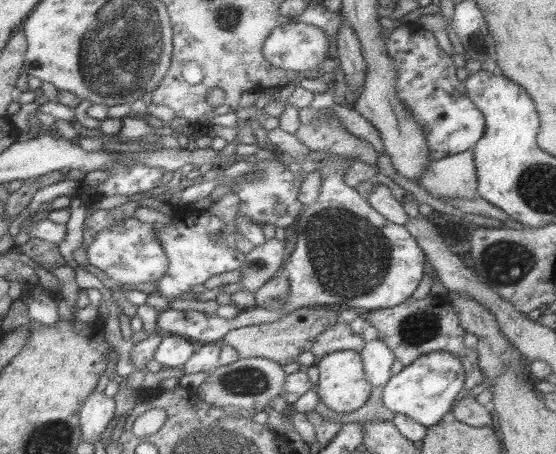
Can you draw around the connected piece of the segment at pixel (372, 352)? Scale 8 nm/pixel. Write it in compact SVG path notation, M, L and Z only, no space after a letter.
M381 339L364 342L358 352L361 355L367 382L372 388L384 388L391 378L391 365L395 360L394 352Z

